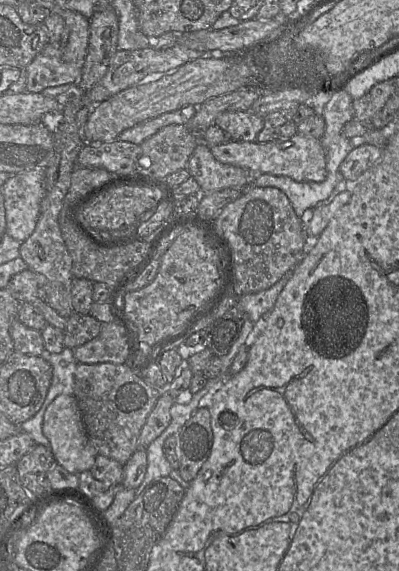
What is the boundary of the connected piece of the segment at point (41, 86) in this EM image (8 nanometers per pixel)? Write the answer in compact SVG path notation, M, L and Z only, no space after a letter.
M48 43L26 67L26 91L41 93L45 88L77 84L83 62L67 63L62 59L60 43Z

